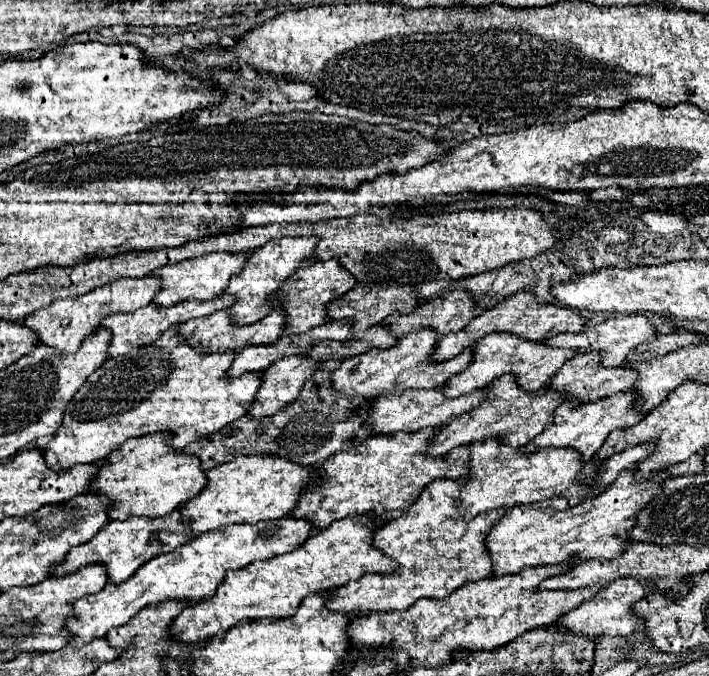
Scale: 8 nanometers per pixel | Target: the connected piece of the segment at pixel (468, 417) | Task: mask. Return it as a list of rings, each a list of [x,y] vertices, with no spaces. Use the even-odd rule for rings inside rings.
[[[504,374],[502,378],[498,378],[490,384],[490,394],[480,406],[472,408],[470,412],[464,412],[462,416],[450,420],[444,428],[438,430],[432,444],[428,446],[426,454],[440,456],[440,454],[450,452],[456,446],[472,444],[472,442],[488,438],[488,436],[498,436],[506,444],[512,444],[512,446],[524,446],[534,436],[538,436],[540,430],[544,430],[546,426],[550,426],[550,422],[554,422],[554,410],[562,404],[562,400],[564,400],[564,394],[560,390],[540,388],[536,392],[526,392],[514,380],[514,374]]]

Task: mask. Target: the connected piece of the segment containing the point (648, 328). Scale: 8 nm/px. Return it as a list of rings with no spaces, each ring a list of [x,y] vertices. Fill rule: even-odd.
[[[630,314],[630,316],[616,316],[616,318],[608,318],[606,322],[586,328],[582,332],[566,332],[566,334],[556,334],[554,338],[546,340],[546,344],[550,346],[560,346],[560,348],[576,348],[580,352],[588,352],[588,350],[596,350],[602,352],[602,364],[604,366],[618,366],[626,360],[628,352],[632,352],[636,346],[648,342],[650,338],[656,338],[656,328],[650,320],[650,316],[646,314]]]

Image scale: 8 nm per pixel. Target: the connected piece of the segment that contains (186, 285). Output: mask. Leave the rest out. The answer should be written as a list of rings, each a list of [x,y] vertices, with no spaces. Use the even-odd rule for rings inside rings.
[[[216,252],[216,254],[206,254],[200,258],[190,258],[190,260],[182,260],[178,264],[170,264],[170,266],[162,266],[158,268],[154,274],[158,274],[162,278],[162,290],[158,294],[158,298],[154,298],[154,304],[158,306],[172,306],[174,302],[180,300],[188,300],[192,298],[212,298],[214,294],[220,294],[226,290],[230,278],[234,274],[238,274],[238,270],[242,270],[242,266],[246,266],[250,254],[246,252],[238,252],[238,254],[230,254],[230,252]]]

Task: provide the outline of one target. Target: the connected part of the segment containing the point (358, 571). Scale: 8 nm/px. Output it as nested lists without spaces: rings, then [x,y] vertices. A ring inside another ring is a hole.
[[[374,514],[346,516],[338,522],[332,522],[330,528],[318,530],[294,552],[270,560],[256,560],[242,570],[228,570],[224,582],[218,586],[212,598],[196,602],[176,616],[170,634],[186,644],[204,642],[220,632],[230,630],[242,620],[254,622],[288,618],[298,610],[300,602],[310,592],[344,586],[350,580],[358,580],[366,572],[386,574],[398,570],[398,562],[390,560],[388,554],[372,544],[376,530],[378,526]]]

